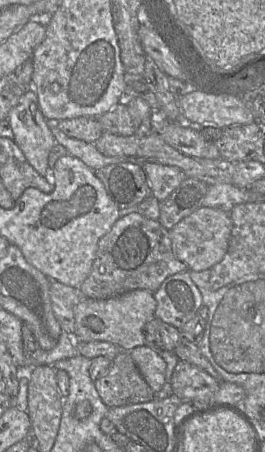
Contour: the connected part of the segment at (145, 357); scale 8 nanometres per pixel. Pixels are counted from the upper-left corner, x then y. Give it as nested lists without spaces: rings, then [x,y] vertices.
[[[146,345],[129,353],[146,383],[154,393],[159,392],[165,383],[166,373],[166,363],[161,355]]]

